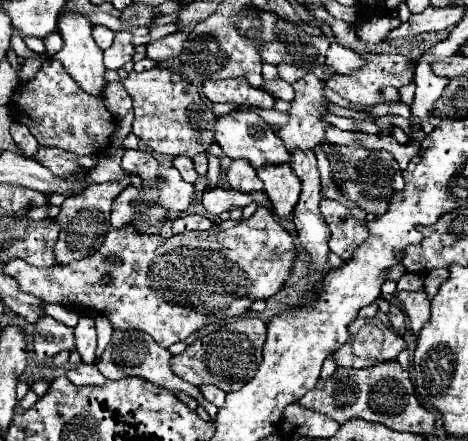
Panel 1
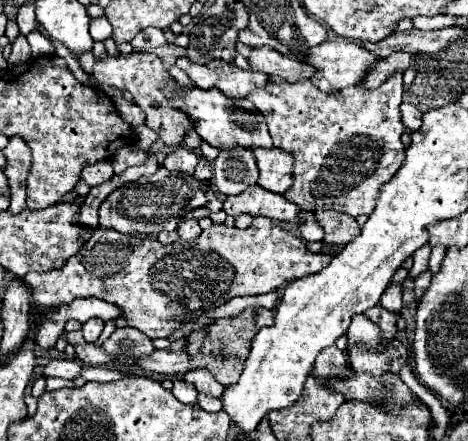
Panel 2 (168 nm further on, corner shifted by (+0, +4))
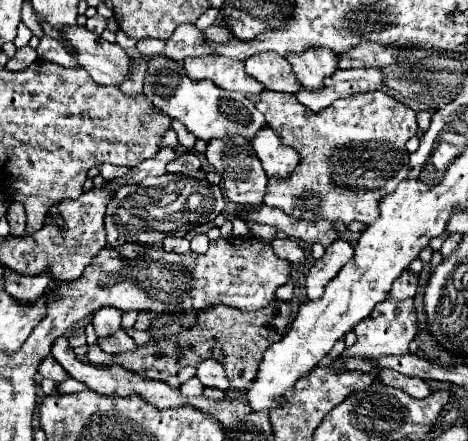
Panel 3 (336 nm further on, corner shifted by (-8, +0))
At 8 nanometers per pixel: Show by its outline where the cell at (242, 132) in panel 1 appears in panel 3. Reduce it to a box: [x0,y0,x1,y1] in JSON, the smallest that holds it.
[144,56,266,140]

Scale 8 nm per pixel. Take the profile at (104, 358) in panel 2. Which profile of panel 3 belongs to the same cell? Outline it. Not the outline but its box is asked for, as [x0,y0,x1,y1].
[86,300,290,388]

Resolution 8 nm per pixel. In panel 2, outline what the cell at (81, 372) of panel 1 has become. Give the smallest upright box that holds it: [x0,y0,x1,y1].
[44,360,82,380]

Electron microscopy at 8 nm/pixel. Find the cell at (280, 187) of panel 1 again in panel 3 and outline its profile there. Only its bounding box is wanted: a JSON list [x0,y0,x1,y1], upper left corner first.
[250,126,298,178]

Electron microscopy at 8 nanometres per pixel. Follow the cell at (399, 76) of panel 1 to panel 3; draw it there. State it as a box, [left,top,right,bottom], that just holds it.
[286,48,338,90]

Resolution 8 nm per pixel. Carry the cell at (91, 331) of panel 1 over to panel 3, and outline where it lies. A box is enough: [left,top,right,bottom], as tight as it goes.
[92,306,124,340]

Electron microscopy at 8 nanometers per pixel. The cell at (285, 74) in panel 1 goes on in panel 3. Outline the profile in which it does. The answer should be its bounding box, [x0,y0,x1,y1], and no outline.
[246,52,302,94]

